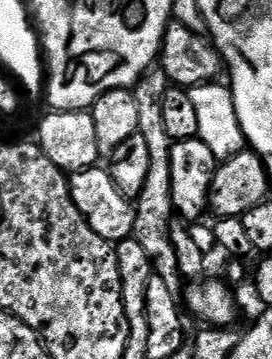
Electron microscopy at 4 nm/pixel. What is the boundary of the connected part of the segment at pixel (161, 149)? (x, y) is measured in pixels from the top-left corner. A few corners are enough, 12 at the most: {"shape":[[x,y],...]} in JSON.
{"shape":[[160,66],[132,91],[138,135],[148,145],[148,179],[134,204],[132,239],[172,294],[184,277],[170,227],[172,150],[164,127]]}

